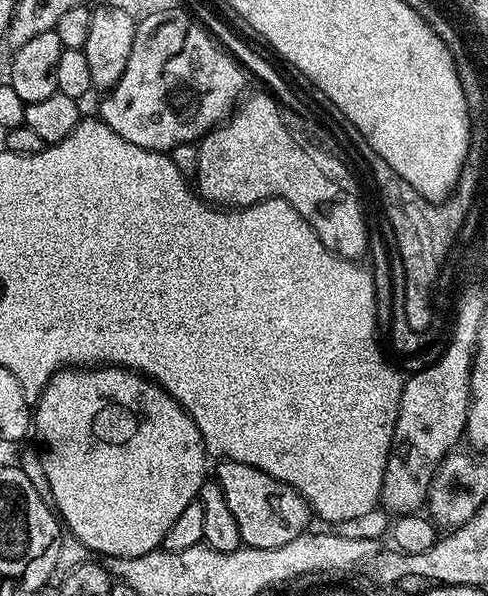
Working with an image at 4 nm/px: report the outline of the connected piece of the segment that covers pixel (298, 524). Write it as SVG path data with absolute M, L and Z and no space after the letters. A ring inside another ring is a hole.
M221 460L216 465L215 480L219 488L223 488L223 496L235 515L235 524L239 524L239 536L244 545L251 548L282 548L283 544L290 543L310 529L311 511L305 497L295 488L259 468L251 468L251 464Z

